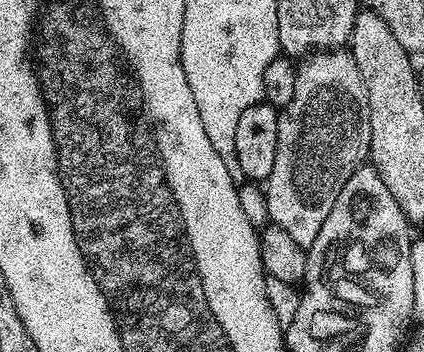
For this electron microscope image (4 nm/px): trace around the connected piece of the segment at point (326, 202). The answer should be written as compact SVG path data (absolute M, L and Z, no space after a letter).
M338 47L333 51L314 51L297 66L296 92L287 105L281 106L278 114L278 134L276 135L276 159L272 163L272 175L264 182L266 189L266 213L273 224L284 227L302 249L310 249L316 243L316 235L320 235L320 227L324 227L324 219L328 219L328 211L332 211L332 203L336 203L336 195L352 179L352 175L367 164L370 159L370 140L372 139L372 123L370 122L370 104L368 103L368 87L366 80L360 75L360 67L356 67L356 59L345 48Z

